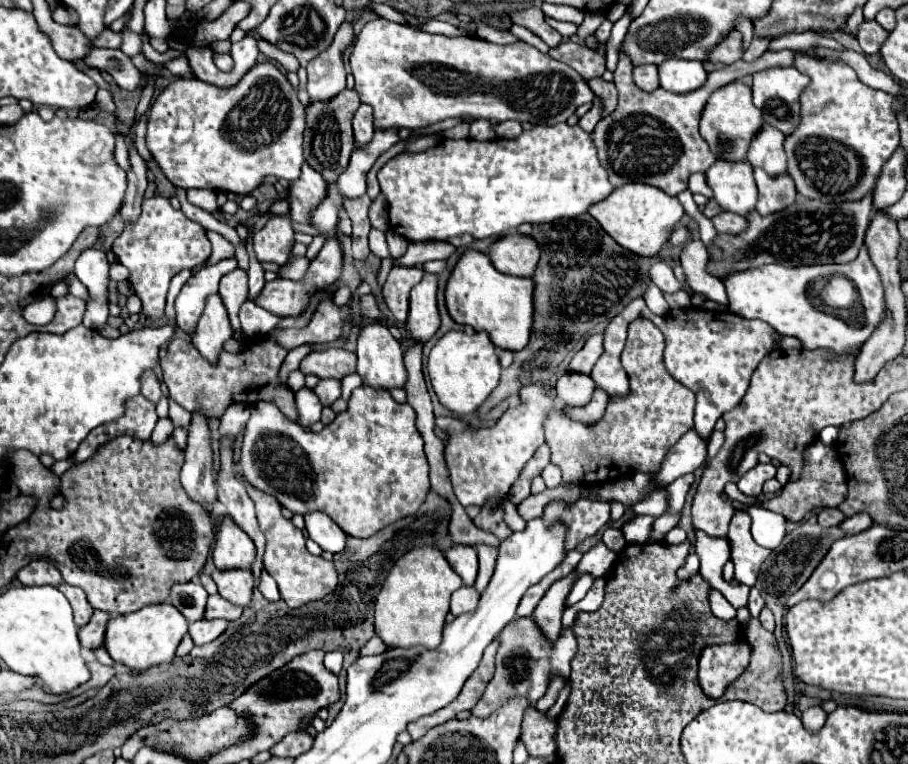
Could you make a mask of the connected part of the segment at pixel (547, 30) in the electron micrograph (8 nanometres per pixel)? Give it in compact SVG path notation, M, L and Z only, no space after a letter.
M528 7L524 11L514 11L514 13L510 13L510 19L512 19L512 23L522 25L522 27L530 29L532 33L536 33L544 43L548 43L548 47L556 47L562 41L562 35L546 23L544 13L538 7Z

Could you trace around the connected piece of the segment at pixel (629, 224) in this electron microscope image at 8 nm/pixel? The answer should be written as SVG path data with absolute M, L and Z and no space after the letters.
M628 183L614 189L604 201L592 205L588 213L598 219L602 229L612 235L616 243L630 249L636 255L652 257L656 255L666 243L674 229L674 225L684 215L684 209L676 197L666 195L662 189L646 185L646 183Z

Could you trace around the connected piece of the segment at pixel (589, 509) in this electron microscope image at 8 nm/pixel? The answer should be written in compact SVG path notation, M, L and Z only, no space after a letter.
M580 495L574 503L550 501L544 509L544 519L568 519L568 551L574 549L582 539L594 535L610 519L610 505L592 501Z

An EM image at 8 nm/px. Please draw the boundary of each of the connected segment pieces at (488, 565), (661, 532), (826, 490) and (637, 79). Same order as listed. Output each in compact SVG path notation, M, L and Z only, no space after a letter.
M476 545L478 551L478 561L480 561L480 569L478 569L478 577L474 587L478 589L478 593L482 593L486 589L486 585L490 583L490 577L494 573L494 565L496 565L496 555L498 549L490 547L490 545Z
M666 513L660 515L654 521L654 527L652 527L652 533L648 537L648 543L652 543L652 541L664 541L666 533L678 523L678 519L680 519L680 513L676 513L676 515L666 515Z
M816 441L812 443L812 447L808 447L806 457L808 463L804 465L804 475L800 475L796 483L788 483L778 497L764 501L766 509L782 513L790 521L800 521L808 511L818 507L838 507L846 499L846 475L840 457L836 455L836 449Z
M638 65L634 67L634 83L644 91L654 91L660 87L658 67L656 65Z

